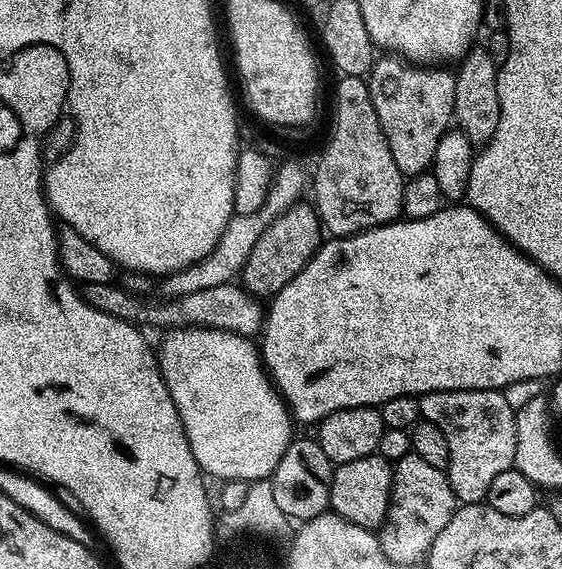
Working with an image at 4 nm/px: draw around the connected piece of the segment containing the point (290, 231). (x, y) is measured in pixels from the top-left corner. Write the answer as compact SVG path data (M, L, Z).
M299 203L288 207L271 225L266 226L264 235L256 239L252 255L244 263L240 274L241 284L247 293L259 299L272 299L312 259L312 255L324 240L324 226L318 220L318 211L310 203Z

